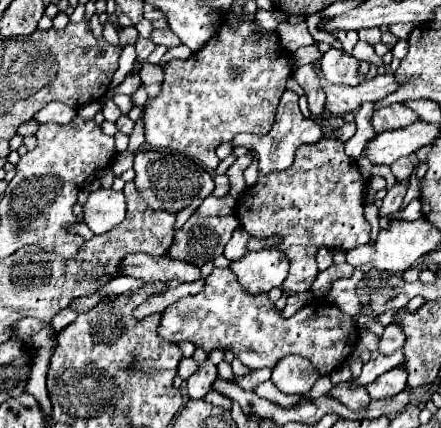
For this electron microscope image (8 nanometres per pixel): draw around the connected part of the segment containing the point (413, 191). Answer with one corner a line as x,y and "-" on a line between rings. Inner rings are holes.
417,166
414,167
413,173
410,176
409,179
409,187
407,190
407,193
404,197
404,202
403,202
403,207
404,209
413,199
417,199
420,197
419,193
419,181
416,177
416,171
417,171

